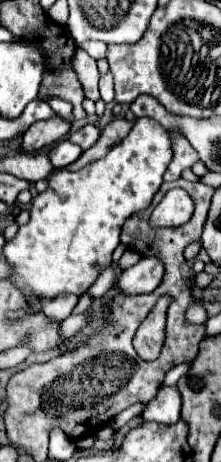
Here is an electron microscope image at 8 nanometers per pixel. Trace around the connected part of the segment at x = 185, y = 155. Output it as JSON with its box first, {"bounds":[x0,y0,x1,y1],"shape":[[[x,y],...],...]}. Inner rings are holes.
{"bounds":[164,131,198,181],"shape":[[[170,131],[172,141],[173,158],[172,163],[168,165],[168,171],[164,173],[164,181],[176,181],[180,177],[180,173],[188,167],[192,167],[198,157],[196,151],[188,145],[188,140],[178,131]]]}

